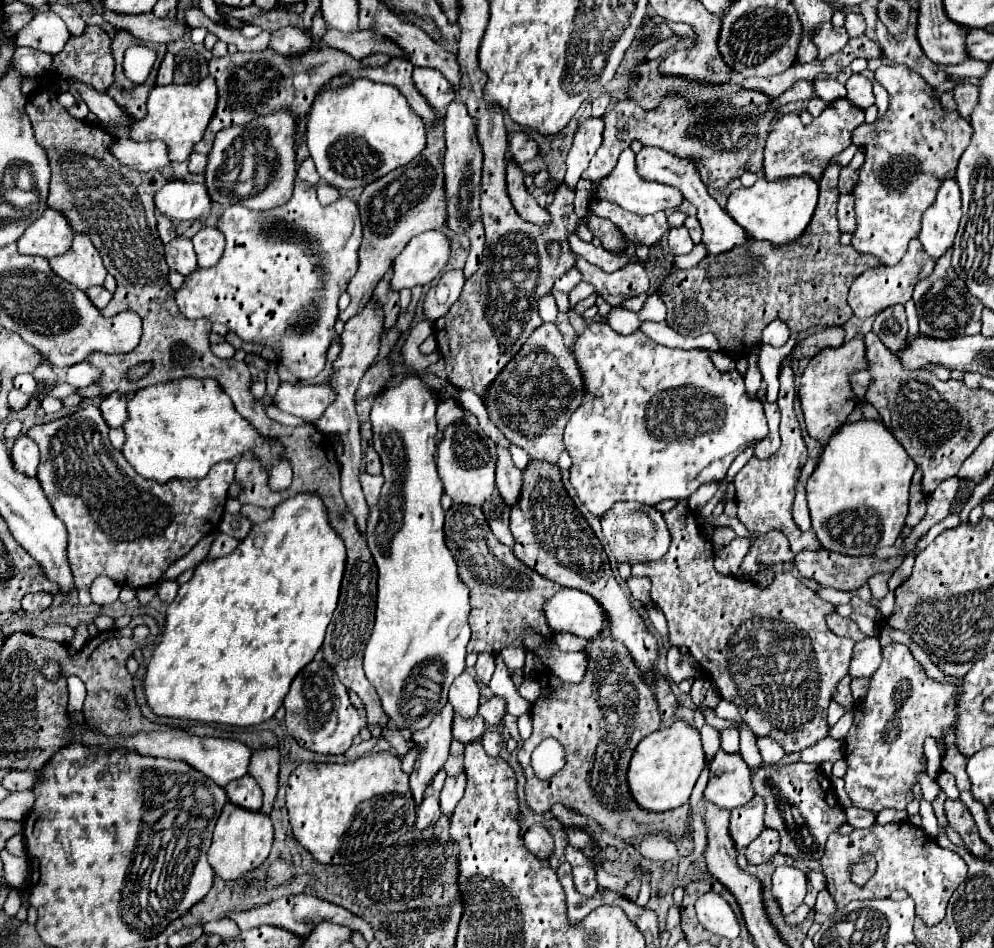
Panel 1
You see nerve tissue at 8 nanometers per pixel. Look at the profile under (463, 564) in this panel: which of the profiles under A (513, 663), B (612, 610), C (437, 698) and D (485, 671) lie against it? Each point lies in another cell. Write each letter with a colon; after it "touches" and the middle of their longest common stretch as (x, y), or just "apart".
A: touches (515, 646)
B: touches (533, 569)
C: touches (460, 580)
D: touches (487, 653)

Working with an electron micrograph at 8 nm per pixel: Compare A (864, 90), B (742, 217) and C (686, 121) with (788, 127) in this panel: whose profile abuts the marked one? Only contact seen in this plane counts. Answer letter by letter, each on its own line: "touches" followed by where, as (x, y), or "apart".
A: touches (854, 105)
B: touches (791, 175)
C: touches (766, 140)

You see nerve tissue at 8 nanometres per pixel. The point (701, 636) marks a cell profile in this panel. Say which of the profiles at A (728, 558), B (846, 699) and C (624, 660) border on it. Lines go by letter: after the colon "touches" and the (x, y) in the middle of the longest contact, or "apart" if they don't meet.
A: touches (718, 571)
B: touches (836, 686)
C: apart

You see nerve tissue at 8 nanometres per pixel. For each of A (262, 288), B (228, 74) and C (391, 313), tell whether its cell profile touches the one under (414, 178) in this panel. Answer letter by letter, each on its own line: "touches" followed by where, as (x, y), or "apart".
A: touches (359, 245)
B: touches (434, 129)
C: touches (380, 280)

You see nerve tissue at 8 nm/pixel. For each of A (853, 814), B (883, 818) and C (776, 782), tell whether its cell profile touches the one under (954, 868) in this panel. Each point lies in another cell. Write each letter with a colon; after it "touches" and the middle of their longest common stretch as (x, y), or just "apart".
A: touches (865, 827)
B: touches (891, 822)
C: touches (825, 845)

